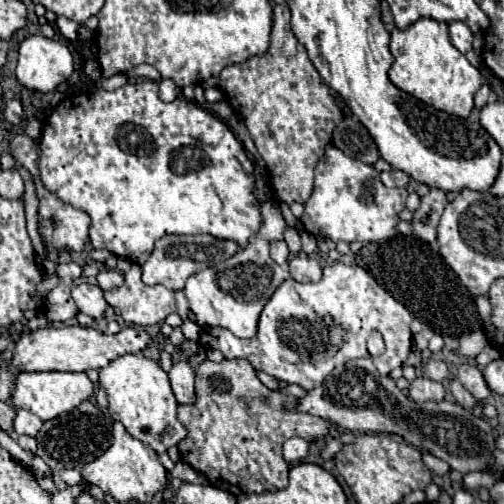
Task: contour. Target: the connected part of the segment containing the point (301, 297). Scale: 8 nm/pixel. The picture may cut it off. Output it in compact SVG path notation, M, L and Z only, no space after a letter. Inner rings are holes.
M336 262L324 268L322 280L316 284L284 280L260 314L256 338L242 340L230 334L230 330L210 328L202 332L200 344L204 348L220 350L228 360L244 358L257 371L267 373L286 384L298 384L310 390L320 386L336 364L344 366L349 360L368 356L366 336L372 330L380 330L386 338L386 352L374 358L374 366L382 376L388 376L396 366L402 366L412 352L410 322L412 314L406 310L406 306L394 300L392 294L388 294L374 280L372 274L360 266L346 266Z

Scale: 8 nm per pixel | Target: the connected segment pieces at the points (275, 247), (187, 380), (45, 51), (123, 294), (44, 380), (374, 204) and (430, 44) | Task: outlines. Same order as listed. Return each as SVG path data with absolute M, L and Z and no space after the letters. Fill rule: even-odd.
M284 240L270 244L270 258L272 258L276 264L286 266L286 262L288 262L288 246L286 246Z
M200 352L196 358L192 358L190 362L178 362L172 366L172 370L168 372L170 382L172 382L172 390L174 396L178 400L178 404L192 404L196 400L196 388L194 388L194 364L204 360L204 352Z
M30 36L20 44L16 78L22 86L52 92L72 74L70 50L46 36Z
M132 264L132 268L138 268L138 270L130 270L124 274L124 282L116 288L116 290L110 290L110 292L104 292L104 298L110 306L116 306L120 308L120 314L126 322L130 324L136 324L136 326L150 326L150 324L158 324L158 322L164 322L164 318L172 312L178 310L176 306L176 298L174 298L174 292L172 290L166 290L164 286L146 286L140 278L140 266L138 264Z
M22 372L16 376L16 386L12 394L12 404L16 408L26 408L36 414L40 420L52 420L62 412L70 412L82 400L88 400L94 394L94 384L86 374L76 372Z
M332 144L326 146L324 156L316 164L314 190L304 206L300 222L306 232L316 238L328 238L332 242L380 242L396 234L398 214L404 210L406 190L386 188L374 166L348 158Z
M420 18L404 30L394 28L390 36L390 52L394 56L394 64L388 76L392 84L446 114L468 118L474 108L474 94L484 84L484 78L466 60L466 56L452 46L448 26L432 18Z

